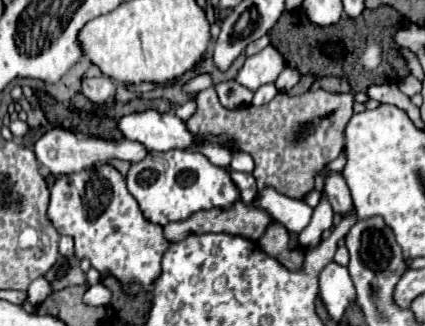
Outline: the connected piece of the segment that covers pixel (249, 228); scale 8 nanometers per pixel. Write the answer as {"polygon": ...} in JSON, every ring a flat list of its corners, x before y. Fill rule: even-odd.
{"polygon":[[239,198,229,210,199,210,193,218,185,218,185,222,169,222,169,226,165,226,165,238,179,242,189,234,227,232,257,242,271,222,271,216,263,208,253,202,245,204]]}

